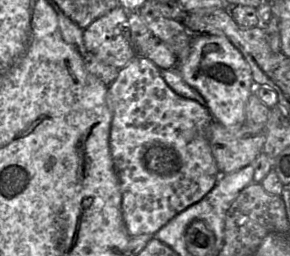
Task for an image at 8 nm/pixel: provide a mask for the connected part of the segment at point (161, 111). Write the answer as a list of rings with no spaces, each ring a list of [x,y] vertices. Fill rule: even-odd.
[[[136,55],[124,68],[119,69],[117,78],[108,86],[107,97],[111,111],[110,153],[119,179],[121,211],[126,230],[130,237],[142,234],[154,235],[176,215],[199,202],[213,189],[221,177],[222,174],[216,165],[207,138],[207,129],[213,122],[213,117],[207,107],[203,107],[194,100],[185,99],[177,95],[163,79],[160,69],[146,56]]]

